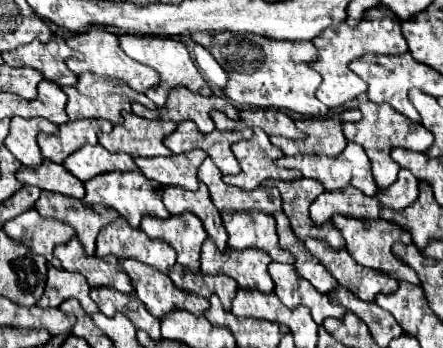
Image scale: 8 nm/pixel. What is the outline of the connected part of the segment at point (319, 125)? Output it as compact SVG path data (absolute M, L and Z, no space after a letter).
M346 110L336 116L328 118L306 118L296 120L298 130L304 130L304 140L288 140L272 136L270 142L278 146L286 156L294 154L320 154L320 156L336 156L342 154L344 146L348 144L342 134L344 122L360 120L360 110Z

